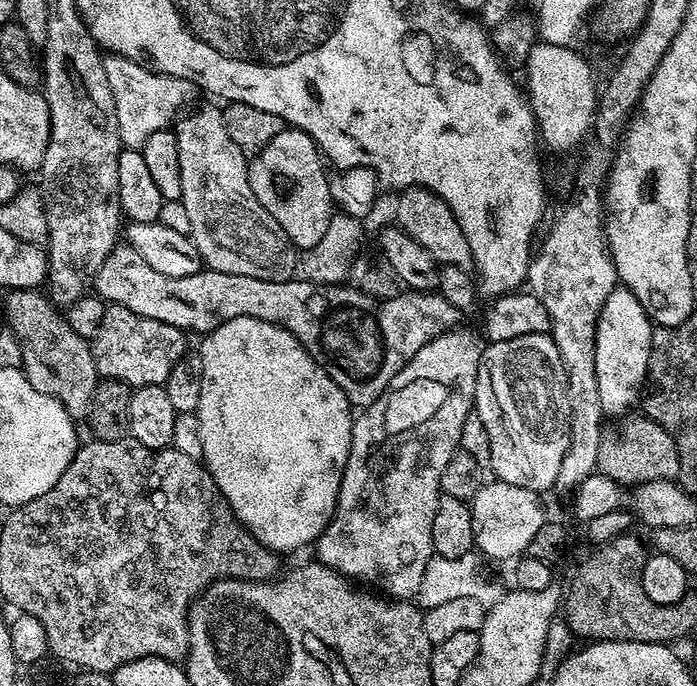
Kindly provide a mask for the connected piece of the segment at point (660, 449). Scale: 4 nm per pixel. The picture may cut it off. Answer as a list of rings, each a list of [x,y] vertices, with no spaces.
[[[647,414],[632,415],[625,415],[619,421],[620,440],[601,439],[596,463],[599,475],[609,476],[620,486],[645,484],[647,480],[676,480],[680,474],[680,459],[674,438]]]

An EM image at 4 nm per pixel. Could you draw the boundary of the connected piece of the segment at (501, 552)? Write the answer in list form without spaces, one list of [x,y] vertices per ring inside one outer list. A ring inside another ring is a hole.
[[[490,480],[483,483],[470,502],[475,547],[487,558],[514,560],[521,557],[540,526],[548,520],[541,495],[529,488]]]

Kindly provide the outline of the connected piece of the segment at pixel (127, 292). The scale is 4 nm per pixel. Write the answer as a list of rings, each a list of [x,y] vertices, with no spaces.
[[[126,242],[117,243],[116,249],[108,255],[106,262],[102,262],[102,266],[98,266],[95,276],[92,277],[91,287],[94,289],[95,295],[108,304],[126,306],[126,310],[134,310],[134,314],[142,314],[142,318],[154,318],[158,322],[166,322],[185,334],[191,334],[192,331],[207,334],[218,326],[222,326],[222,322],[230,322],[230,318],[262,318],[262,322],[270,322],[277,324],[280,328],[286,328],[290,334],[294,334],[294,338],[298,338],[298,342],[302,342],[302,346],[315,360],[322,361],[324,368],[330,374],[330,378],[334,378],[334,382],[338,382],[338,386],[346,394],[346,398],[360,410],[367,408],[369,404],[373,404],[388,389],[390,382],[398,374],[398,370],[402,370],[402,366],[406,366],[406,362],[410,362],[410,358],[414,358],[414,354],[418,354],[418,350],[422,350],[422,346],[426,346],[434,338],[443,335],[444,332],[452,331],[461,323],[460,316],[462,316],[461,309],[450,306],[450,302],[446,302],[446,298],[436,292],[408,290],[389,300],[376,300],[374,297],[361,292],[356,286],[348,288],[349,286],[344,284],[315,284],[314,281],[303,278],[293,278],[286,282],[266,282],[262,278],[246,278],[246,274],[222,274],[211,270],[201,270],[186,278],[169,278],[167,274],[152,269],[144,261],[142,254],[138,254],[138,250],[134,250]]]

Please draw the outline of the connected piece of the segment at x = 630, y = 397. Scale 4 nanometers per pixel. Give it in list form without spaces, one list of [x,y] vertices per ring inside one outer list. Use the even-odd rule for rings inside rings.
[[[617,286],[610,298],[606,298],[596,327],[598,398],[609,417],[619,417],[627,413],[631,409],[628,407],[636,400],[636,391],[645,387],[653,335],[654,321],[642,306],[642,302],[638,302],[638,298],[629,288]]]

